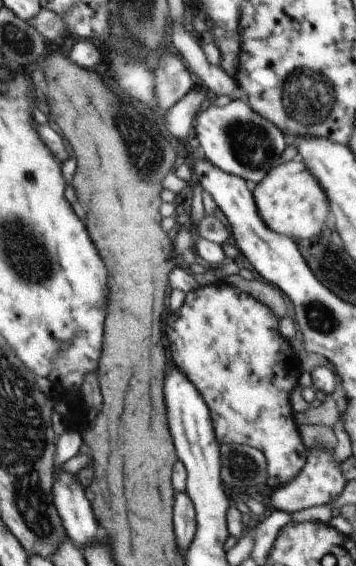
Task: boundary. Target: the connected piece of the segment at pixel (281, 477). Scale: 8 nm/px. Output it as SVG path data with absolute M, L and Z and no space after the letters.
M225 280L199 287L187 296L189 300L185 306L179 312L173 312L167 320L167 338L173 360L208 402L220 444L249 445L265 454L269 471L267 482L273 490L263 490L261 494L274 492L297 478L309 456L291 406L291 391L298 386L304 371L298 349L279 332L282 319L279 314Z

